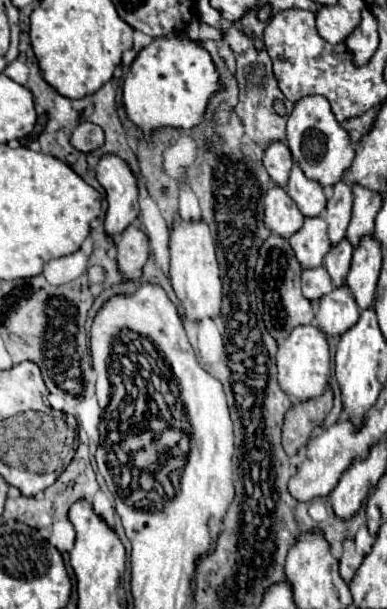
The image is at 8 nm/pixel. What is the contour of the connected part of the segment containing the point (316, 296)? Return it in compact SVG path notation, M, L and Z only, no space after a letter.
M324 267L302 271L302 293L308 301L316 303L320 301L320 297L324 297L324 293L330 293L332 289L334 285Z

